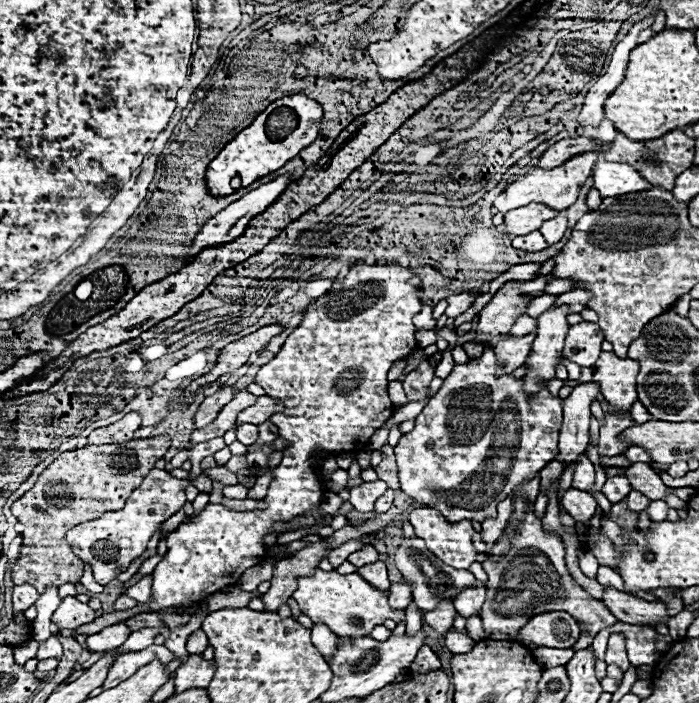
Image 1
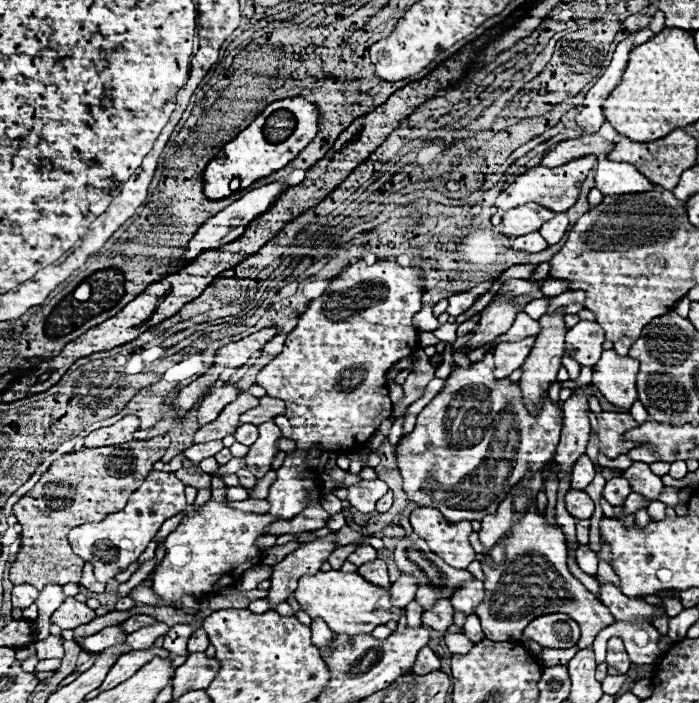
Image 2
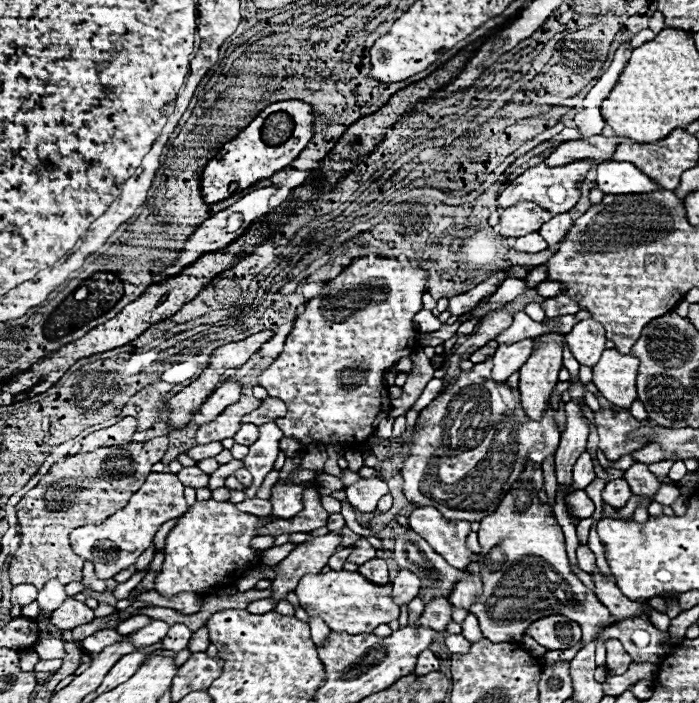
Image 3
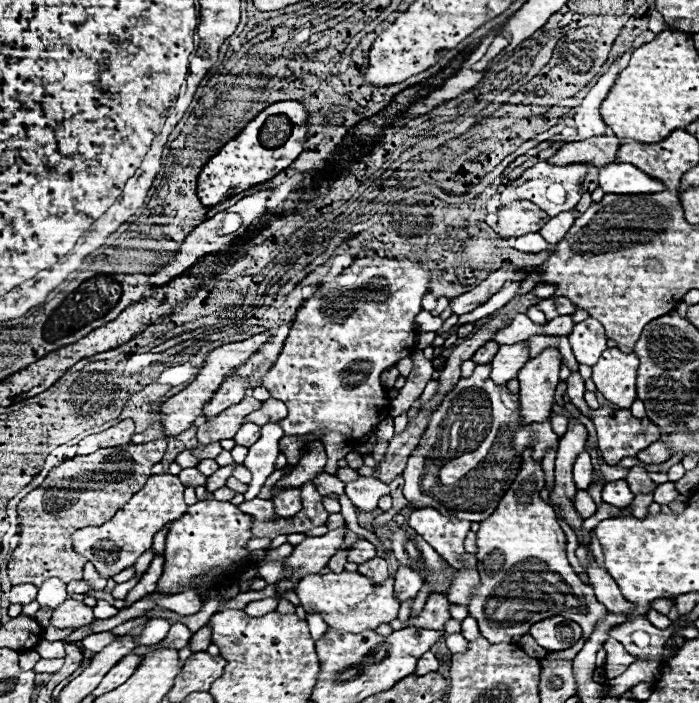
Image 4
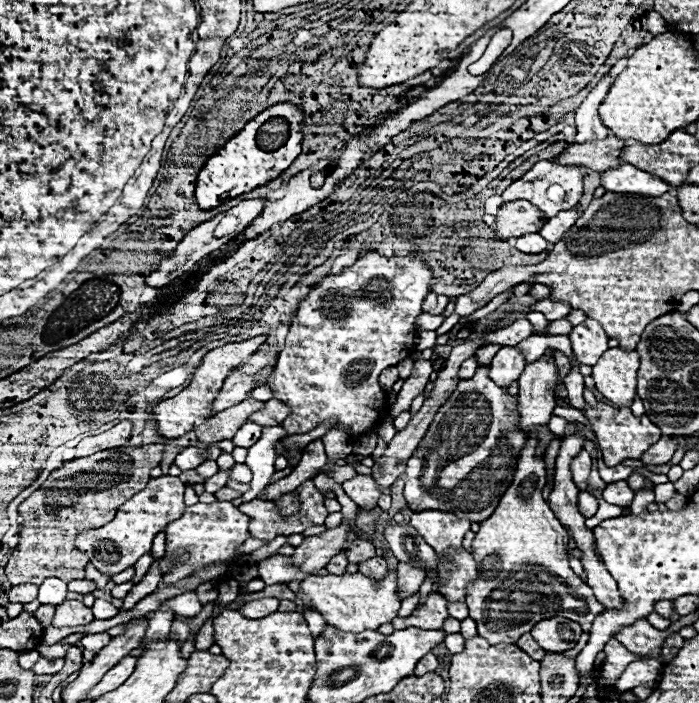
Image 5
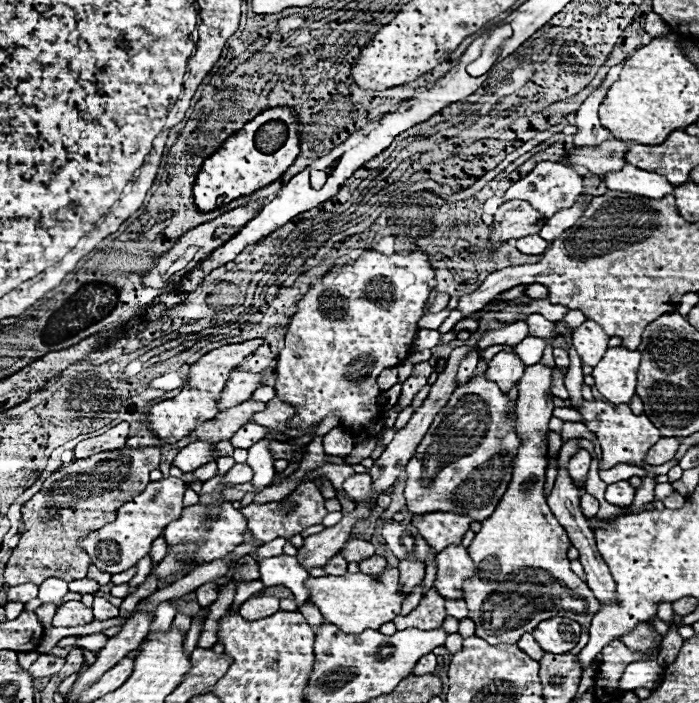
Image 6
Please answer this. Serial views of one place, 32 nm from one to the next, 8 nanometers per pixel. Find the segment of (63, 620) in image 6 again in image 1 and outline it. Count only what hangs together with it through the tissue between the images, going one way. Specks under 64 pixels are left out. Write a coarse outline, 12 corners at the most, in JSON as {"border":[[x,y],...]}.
{"border":[[66,596],[54,612],[58,628],[76,630],[96,614],[88,604]]}

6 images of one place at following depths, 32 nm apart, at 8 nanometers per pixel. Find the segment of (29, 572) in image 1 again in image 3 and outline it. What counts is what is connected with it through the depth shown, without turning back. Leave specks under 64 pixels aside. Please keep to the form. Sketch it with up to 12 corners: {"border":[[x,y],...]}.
{"border":[[168,436],[64,456],[18,504],[12,584],[80,582],[70,530],[126,506]]}

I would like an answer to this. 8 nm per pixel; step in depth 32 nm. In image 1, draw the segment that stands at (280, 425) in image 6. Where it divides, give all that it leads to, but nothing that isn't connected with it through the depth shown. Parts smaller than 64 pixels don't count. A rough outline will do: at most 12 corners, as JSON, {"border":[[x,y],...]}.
{"border":[[270,396],[258,402],[242,414],[240,424],[262,424],[272,414],[282,410],[282,404]]}

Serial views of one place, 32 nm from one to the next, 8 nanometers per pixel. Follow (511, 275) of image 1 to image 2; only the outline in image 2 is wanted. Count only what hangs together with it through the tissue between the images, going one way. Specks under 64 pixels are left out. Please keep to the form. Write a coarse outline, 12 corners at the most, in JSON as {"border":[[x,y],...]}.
{"border":[[516,265],[504,271],[490,290],[490,298],[496,295],[508,279],[529,280],[537,265]]}

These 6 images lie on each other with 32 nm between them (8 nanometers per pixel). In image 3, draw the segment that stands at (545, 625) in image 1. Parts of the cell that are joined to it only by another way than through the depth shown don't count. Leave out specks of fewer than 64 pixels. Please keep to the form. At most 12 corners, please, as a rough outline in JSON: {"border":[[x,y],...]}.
{"border":[[562,614],[532,622],[526,636],[548,650],[580,642],[580,626]]}

